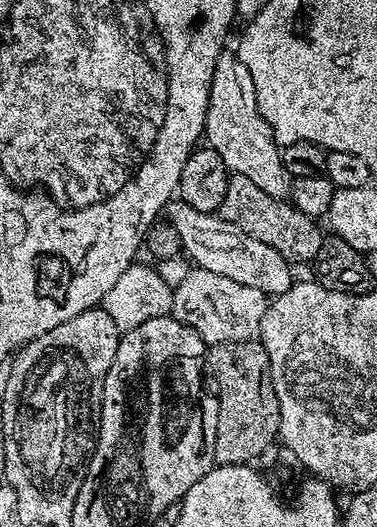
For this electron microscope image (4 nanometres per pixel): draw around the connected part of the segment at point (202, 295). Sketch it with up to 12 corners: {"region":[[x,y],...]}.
{"region":[[189,269],[171,317],[205,343],[251,342],[269,295]]}

